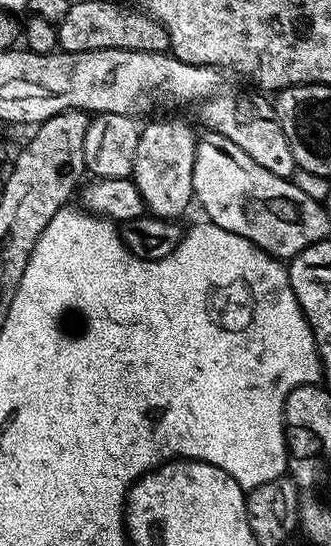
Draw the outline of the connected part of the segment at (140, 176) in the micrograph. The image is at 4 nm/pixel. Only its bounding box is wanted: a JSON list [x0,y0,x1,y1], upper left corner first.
[130,121,197,220]

